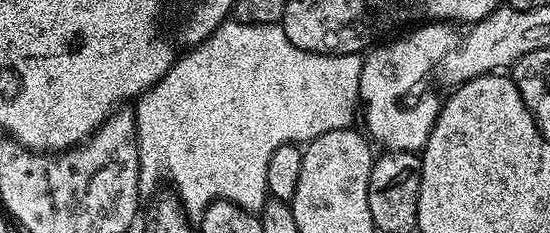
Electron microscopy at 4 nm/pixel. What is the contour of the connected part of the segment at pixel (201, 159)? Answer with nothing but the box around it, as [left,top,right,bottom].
[135,20,361,216]

